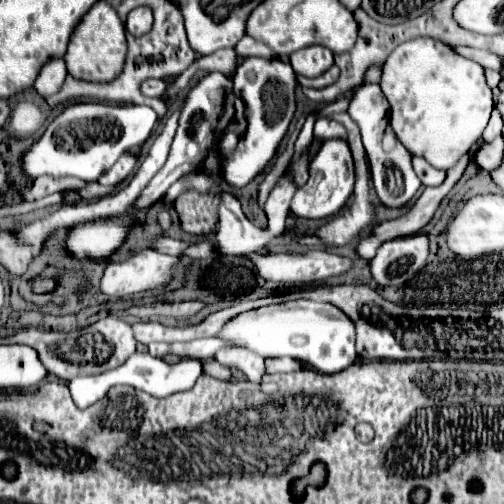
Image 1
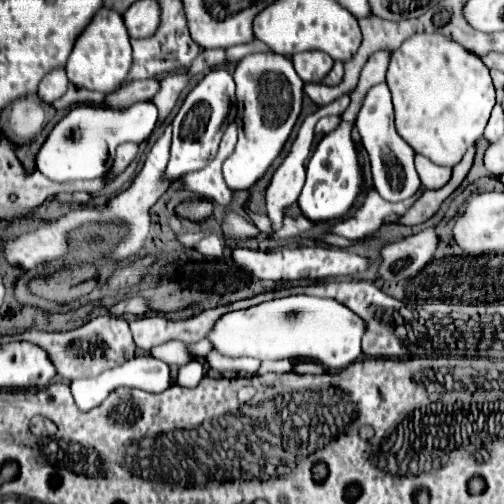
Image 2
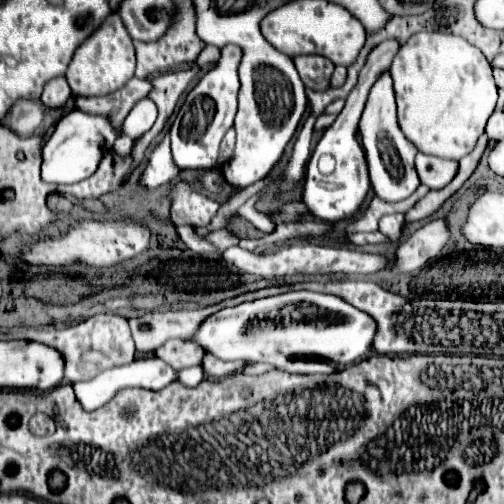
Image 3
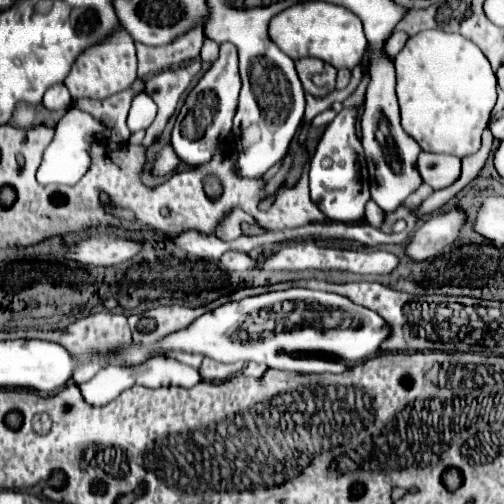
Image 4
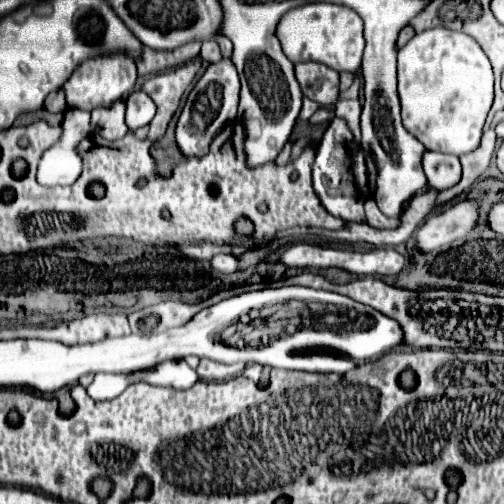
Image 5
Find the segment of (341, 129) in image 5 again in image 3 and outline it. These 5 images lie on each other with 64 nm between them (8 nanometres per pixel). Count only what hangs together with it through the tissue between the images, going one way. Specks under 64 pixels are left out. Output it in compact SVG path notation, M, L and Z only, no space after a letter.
M384 40L380 46L376 46L370 52L364 68L360 70L358 84L354 86L354 90L346 98L344 110L338 114L336 122L324 132L324 136L320 138L316 150L312 152L312 156L308 160L308 166L306 166L308 174L306 174L306 182L304 182L302 202L306 204L308 212L314 218L320 218L324 222L346 220L346 218L354 216L354 212L360 208L360 204L364 202L364 198L370 190L368 168L366 168L364 152L362 152L358 138L356 138L356 130L358 130L358 120L364 110L368 92L374 86L374 82L382 76L382 72L386 72L390 68L396 50L398 50L396 40Z

